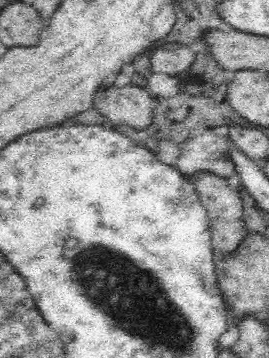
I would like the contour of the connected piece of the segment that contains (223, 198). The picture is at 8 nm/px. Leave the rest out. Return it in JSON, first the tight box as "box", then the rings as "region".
{"box":[187,171,248,257],"region":[[[198,171],[193,175],[188,175],[187,179],[194,185],[208,213],[214,253],[222,257],[231,257],[248,233],[243,219],[243,203],[240,194],[230,187],[227,179],[220,178],[208,171]]]}

